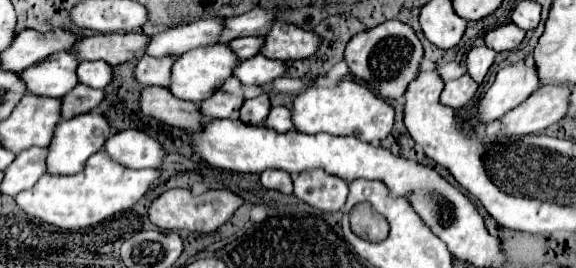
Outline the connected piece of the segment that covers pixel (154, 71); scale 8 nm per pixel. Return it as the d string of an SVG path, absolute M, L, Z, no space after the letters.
M142 56L136 60L136 68L134 68L134 78L142 84L142 86L168 86L168 72L172 68L176 58L172 60L156 60L152 56Z

